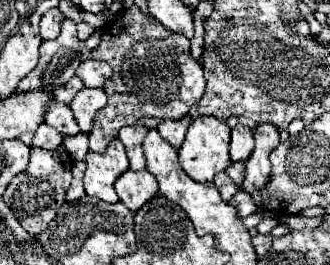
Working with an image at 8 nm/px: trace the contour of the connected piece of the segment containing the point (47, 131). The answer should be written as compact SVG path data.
M41 123L41 125L37 127L37 131L35 131L35 137L33 137L31 147L55 149L55 147L59 147L61 143L63 143L63 135L61 135L61 133L59 133L55 127Z

